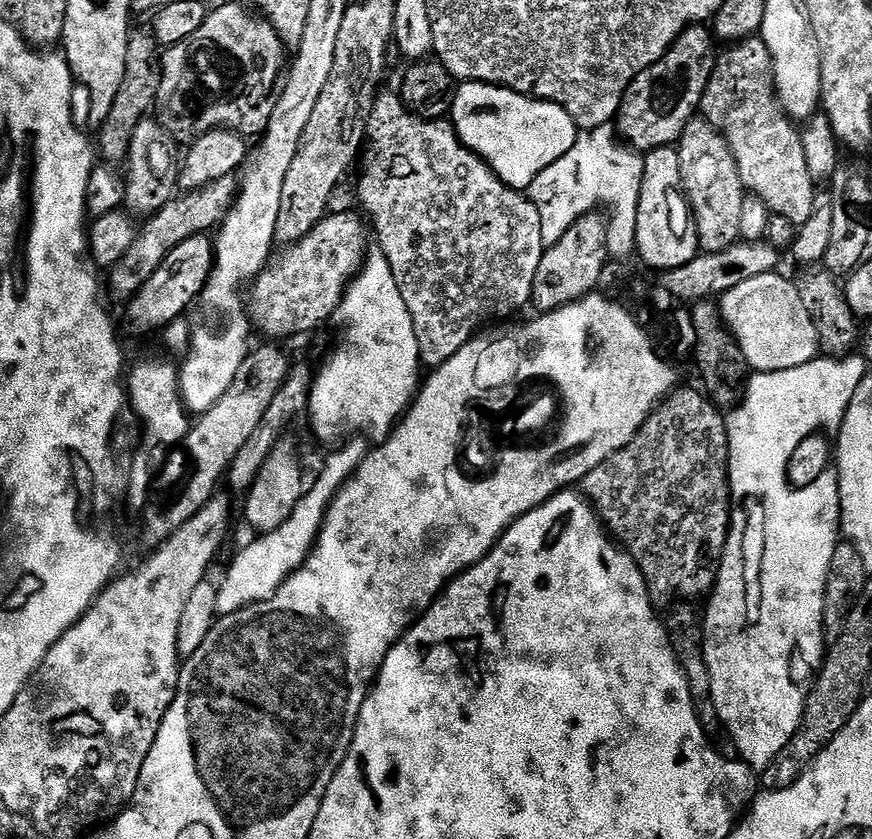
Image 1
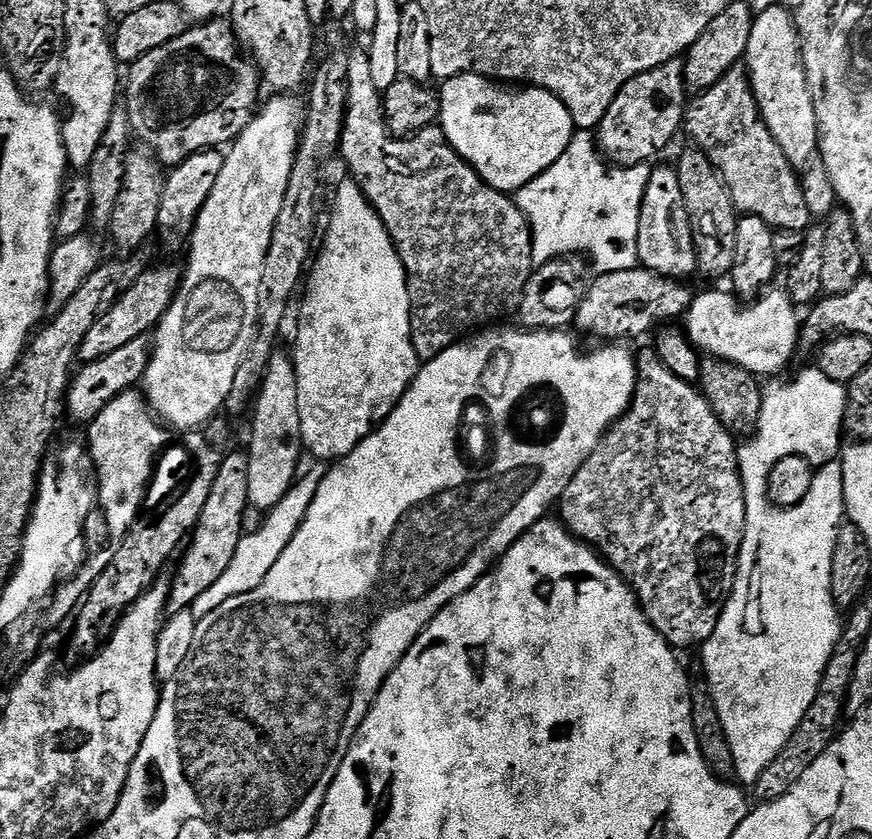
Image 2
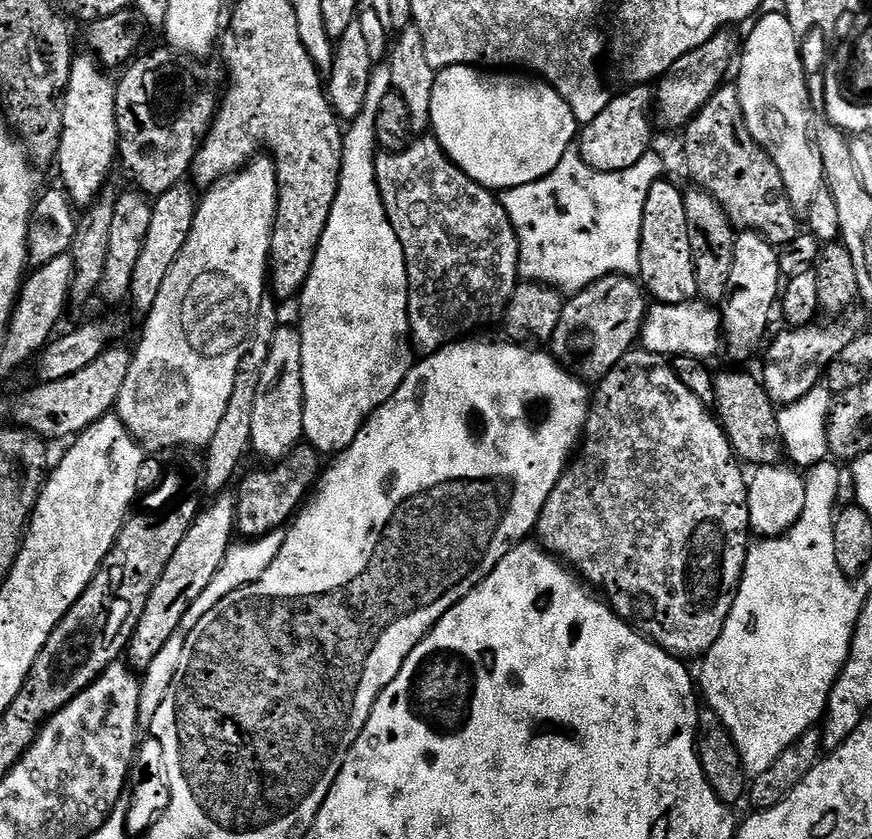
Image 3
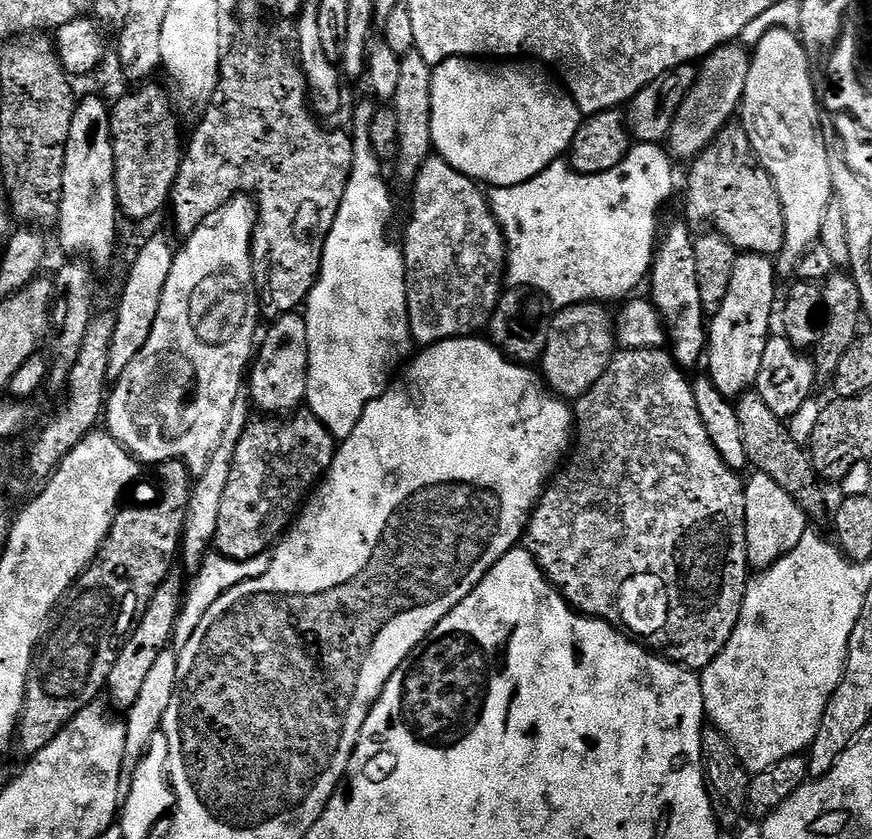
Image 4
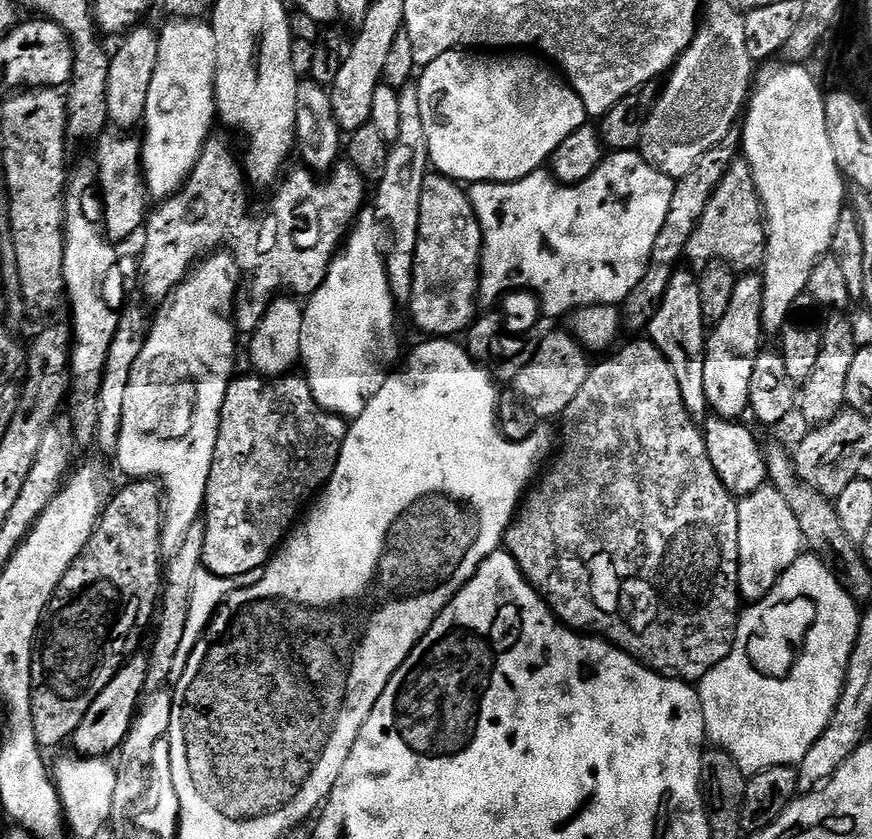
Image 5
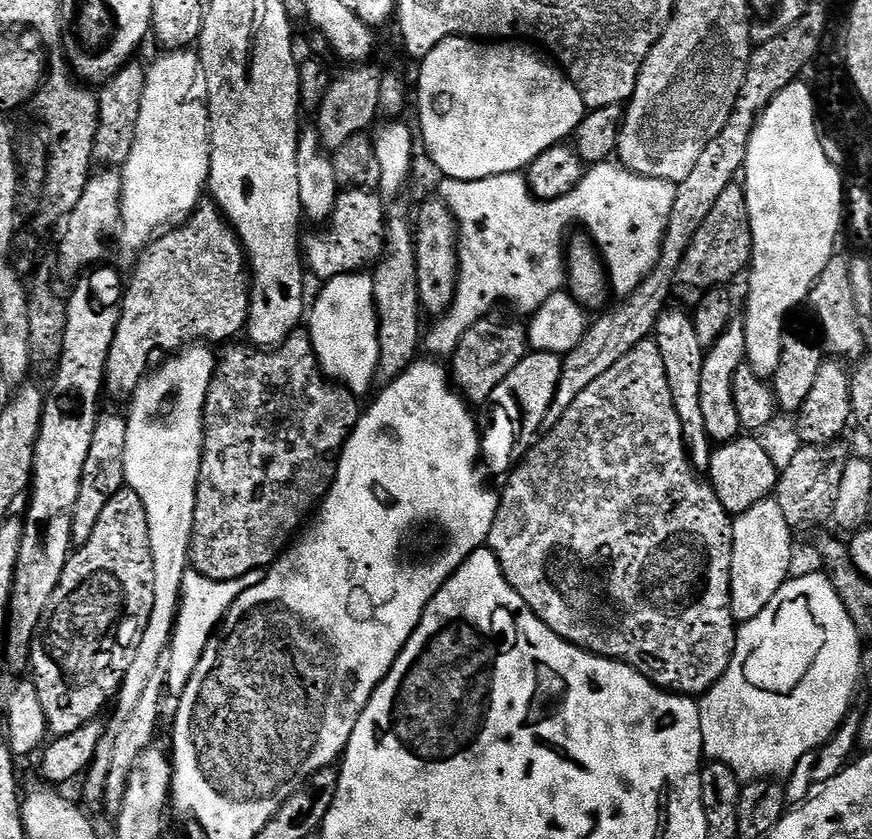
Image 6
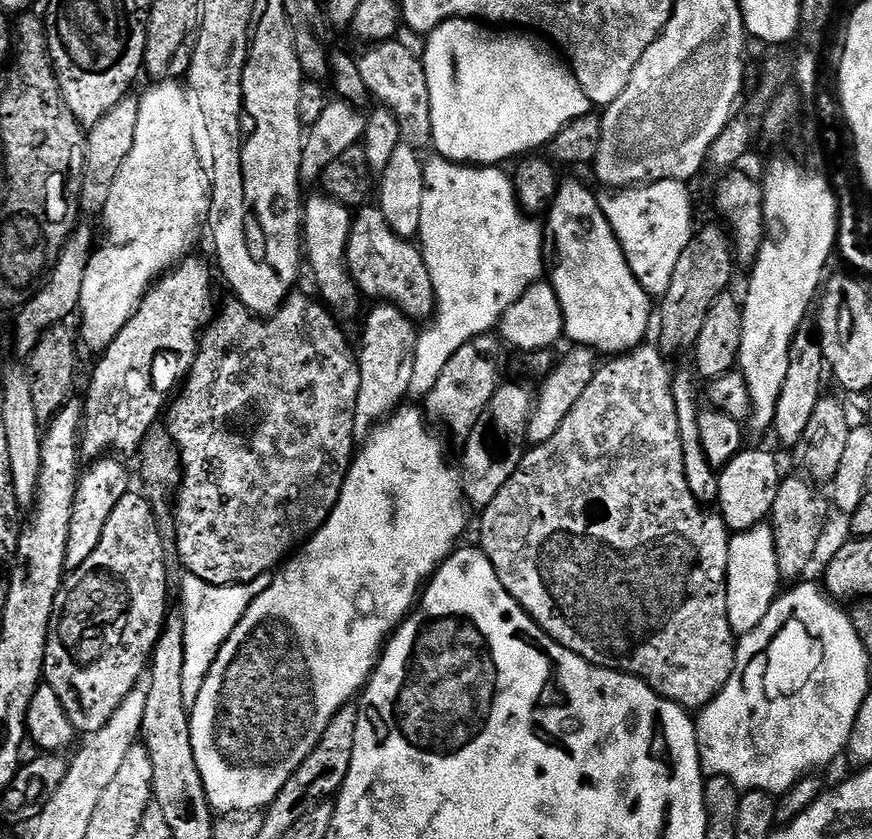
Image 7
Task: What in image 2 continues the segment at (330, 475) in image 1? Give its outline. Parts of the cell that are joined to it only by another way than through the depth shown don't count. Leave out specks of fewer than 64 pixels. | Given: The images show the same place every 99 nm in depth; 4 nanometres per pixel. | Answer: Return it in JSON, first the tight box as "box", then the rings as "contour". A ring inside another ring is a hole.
{"box":[190,462,327,622],"contour":[[[320,462],[315,463],[314,466],[308,473],[305,471],[292,485],[282,502],[267,513],[260,530],[254,533],[252,531],[245,533],[234,552],[234,560],[226,568],[225,574],[222,574],[222,577],[210,586],[210,589],[195,600],[190,610],[198,622],[211,617],[212,613],[230,598],[257,589],[265,580],[267,574],[273,569],[274,563],[278,562],[278,558],[282,556],[282,552],[286,550],[286,546],[293,540],[294,534],[305,520],[310,502],[314,500],[318,486],[325,477],[327,467]]]}

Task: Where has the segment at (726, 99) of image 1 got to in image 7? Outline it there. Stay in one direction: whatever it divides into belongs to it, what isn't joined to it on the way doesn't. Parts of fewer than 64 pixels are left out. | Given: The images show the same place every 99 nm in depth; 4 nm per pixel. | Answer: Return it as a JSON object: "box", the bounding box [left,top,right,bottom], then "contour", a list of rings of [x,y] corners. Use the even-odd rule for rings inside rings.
{"box":[658,224,734,353],"contour":[[[708,224],[701,232],[699,229],[693,235],[690,246],[686,246],[686,250],[682,250],[682,258],[678,258],[678,266],[674,266],[674,278],[670,278],[666,294],[659,297],[658,344],[665,353],[695,349],[698,333],[706,323],[706,314],[710,314],[710,306],[723,292],[729,291],[728,283],[732,280],[732,264],[734,265],[734,245],[729,229],[717,224]]]}

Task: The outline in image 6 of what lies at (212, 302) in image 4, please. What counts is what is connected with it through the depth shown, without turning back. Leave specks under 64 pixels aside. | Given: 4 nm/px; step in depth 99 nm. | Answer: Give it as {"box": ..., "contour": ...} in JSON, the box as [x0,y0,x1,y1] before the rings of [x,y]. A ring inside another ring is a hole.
{"box":[114,342,218,722],"contour":[[[197,342],[181,348],[175,354],[169,355],[165,359],[168,361],[157,372],[156,369],[149,371],[148,375],[144,377],[143,382],[136,387],[136,391],[130,397],[132,409],[126,412],[128,425],[126,426],[126,474],[124,475],[124,482],[127,487],[134,490],[134,494],[138,494],[138,498],[142,498],[142,506],[146,506],[146,526],[148,527],[148,541],[150,542],[150,558],[154,562],[154,610],[150,610],[150,622],[146,622],[146,630],[142,634],[142,642],[138,642],[138,650],[134,650],[134,662],[130,662],[130,670],[126,670],[124,681],[120,684],[118,699],[114,704],[116,720],[120,722],[130,718],[130,714],[134,711],[134,706],[138,703],[138,698],[146,690],[146,682],[150,682],[150,674],[154,674],[158,662],[165,659],[166,653],[169,651],[172,632],[175,630],[176,614],[180,606],[180,595],[183,590],[183,574],[190,568],[192,531],[194,530],[194,506],[196,505],[196,491],[200,481],[200,463],[204,453],[204,407],[206,406],[206,398],[210,390],[212,375],[216,372],[216,361],[218,359],[217,353],[215,351],[212,353],[208,348],[211,347],[207,343]]]}

